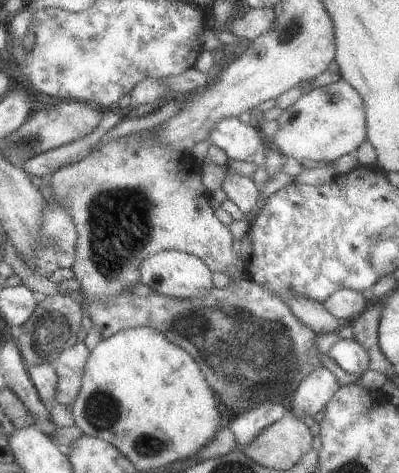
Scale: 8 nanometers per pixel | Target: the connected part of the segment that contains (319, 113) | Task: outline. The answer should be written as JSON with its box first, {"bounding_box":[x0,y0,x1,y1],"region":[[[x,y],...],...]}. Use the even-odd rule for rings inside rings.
{"bounding_box":[268,79,367,163],"region":[[[344,79],[314,87],[308,93],[296,100],[291,106],[284,109],[278,120],[278,132],[268,139],[269,146],[284,157],[294,158],[299,163],[305,162],[334,162],[341,156],[355,151],[365,142],[367,128],[365,121],[364,100]]]}

